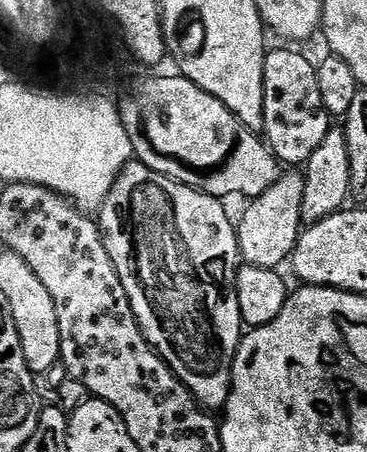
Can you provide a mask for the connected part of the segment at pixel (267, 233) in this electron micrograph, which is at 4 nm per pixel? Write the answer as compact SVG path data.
M286 171L276 183L272 183L272 187L268 187L268 191L264 191L264 195L251 200L245 218L237 227L238 251L245 264L278 269L289 262L298 242L298 235L304 228L302 204L305 186L306 178L301 172Z

